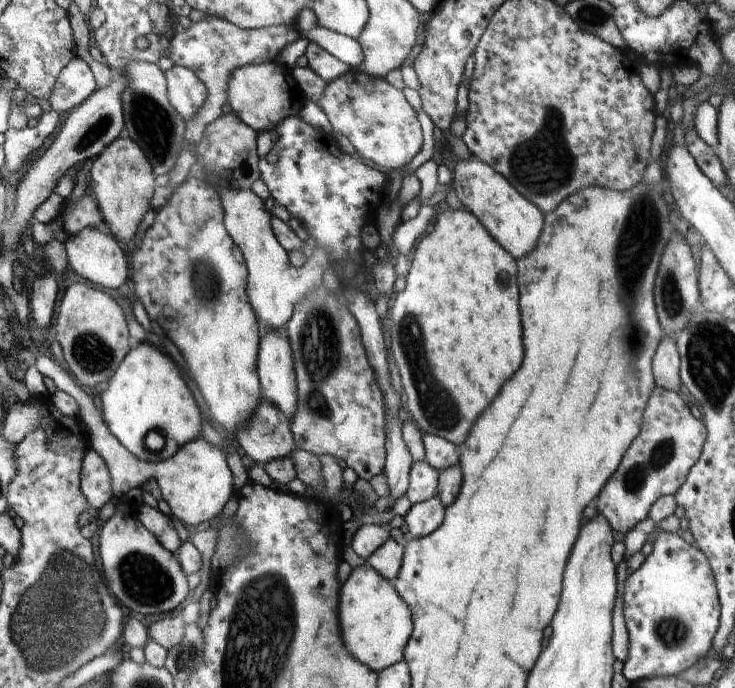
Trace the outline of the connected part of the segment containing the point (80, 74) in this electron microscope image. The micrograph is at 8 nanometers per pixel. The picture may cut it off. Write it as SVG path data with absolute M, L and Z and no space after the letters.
M73 58L61 70L58 84L54 85L53 96L49 98L54 112L68 112L82 104L96 90L96 81L90 67L83 58Z

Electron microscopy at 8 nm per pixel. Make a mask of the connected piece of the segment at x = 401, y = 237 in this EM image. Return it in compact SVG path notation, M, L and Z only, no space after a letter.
M426 205L420 208L415 218L395 227L392 234L393 245L398 248L400 254L410 252L414 240L425 231L432 218L434 218L434 206Z

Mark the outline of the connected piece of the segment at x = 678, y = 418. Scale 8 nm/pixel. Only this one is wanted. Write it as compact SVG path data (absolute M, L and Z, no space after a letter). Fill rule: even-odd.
M654 387L644 409L642 428L630 450L626 450L618 476L610 476L602 494L598 494L596 504L598 512L610 523L612 530L628 534L630 530L648 518L653 502L664 495L675 495L690 472L698 462L707 428L700 418L694 418L693 410L682 398L664 388Z

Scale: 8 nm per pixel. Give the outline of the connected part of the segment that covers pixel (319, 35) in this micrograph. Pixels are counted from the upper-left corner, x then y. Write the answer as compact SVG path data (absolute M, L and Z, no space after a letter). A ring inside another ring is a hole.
M320 27L299 30L299 34L303 38L307 38L310 43L318 44L320 48L328 50L340 62L347 64L352 69L358 68L364 62L364 51L354 38Z

